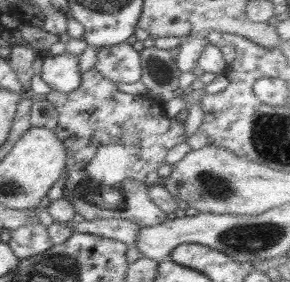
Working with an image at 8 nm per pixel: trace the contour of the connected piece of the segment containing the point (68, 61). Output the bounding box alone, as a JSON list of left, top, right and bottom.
[40,50,82,92]

